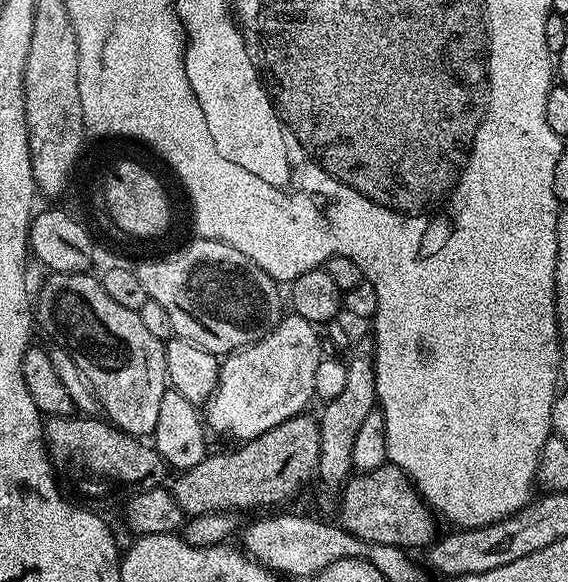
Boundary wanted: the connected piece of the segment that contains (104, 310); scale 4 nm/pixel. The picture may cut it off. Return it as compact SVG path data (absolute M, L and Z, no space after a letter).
M54 272L47 277L49 280L40 288L40 297L37 295L34 300L34 320L37 325L40 324L53 337L55 343L62 345L70 354L70 358L74 358L74 362L78 362L78 370L82 370L82 374L86 374L86 378L90 382L90 386L94 390L94 394L98 398L103 415L107 417L110 423L123 432L137 438L148 438L153 435L158 426L158 409L162 402L162 394L169 391L168 371L166 370L166 354L164 353L165 341L159 340L154 333L148 329L148 324L143 320L143 315L134 310L126 310L126 306L118 306L118 302L114 302L114 298L110 298L110 294L106 294L103 283L99 279L96 280L92 274L88 272Z

